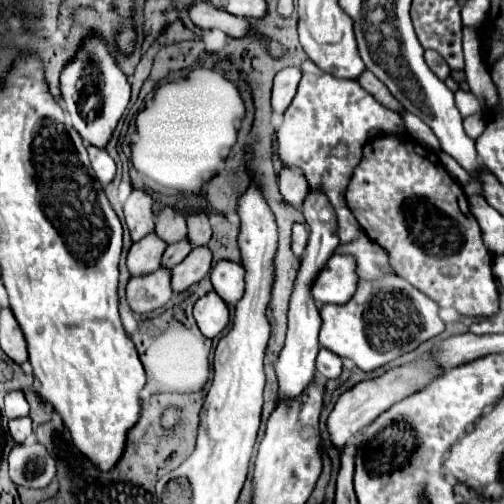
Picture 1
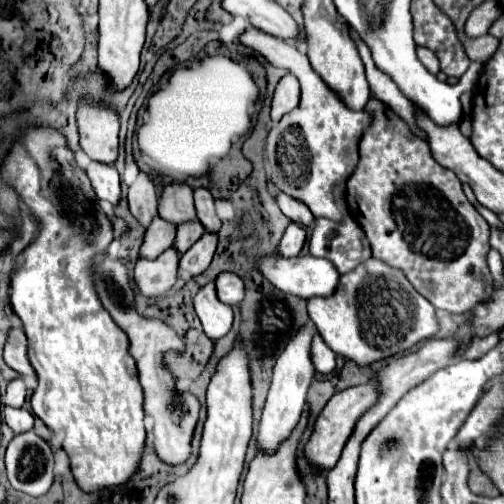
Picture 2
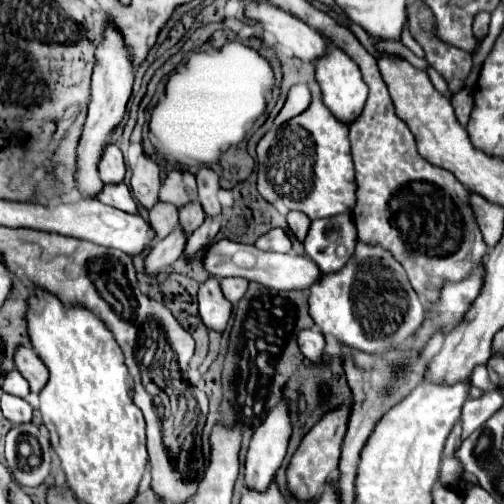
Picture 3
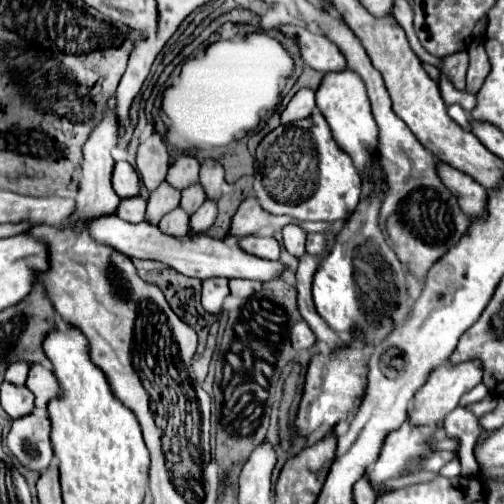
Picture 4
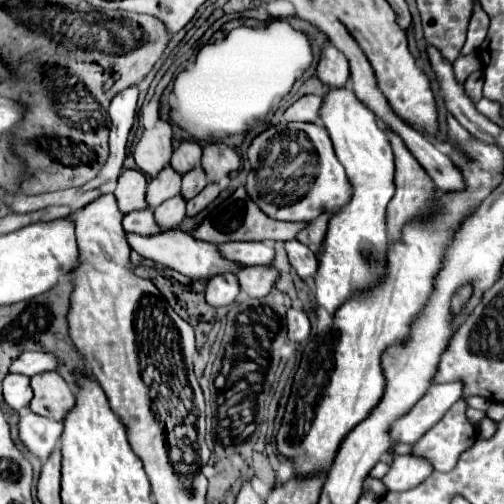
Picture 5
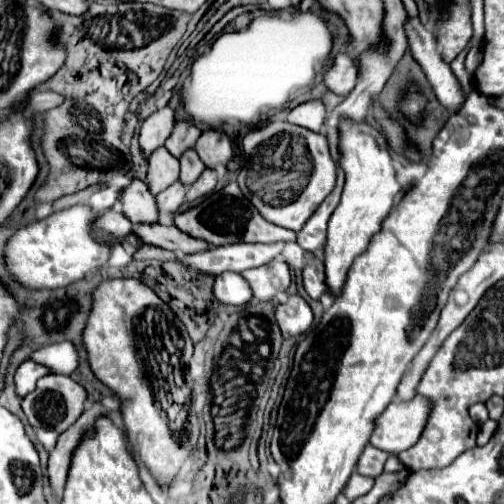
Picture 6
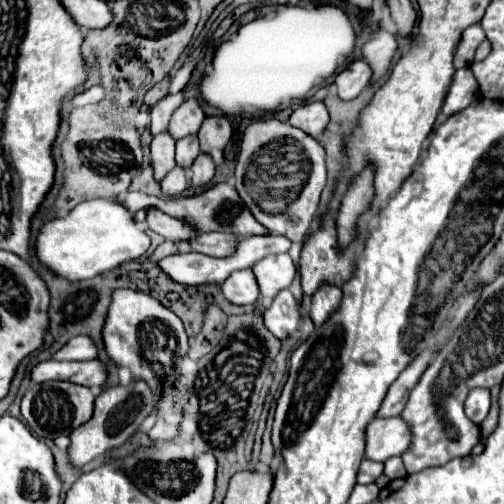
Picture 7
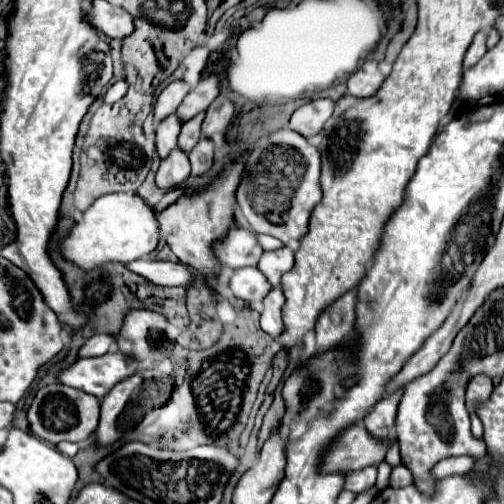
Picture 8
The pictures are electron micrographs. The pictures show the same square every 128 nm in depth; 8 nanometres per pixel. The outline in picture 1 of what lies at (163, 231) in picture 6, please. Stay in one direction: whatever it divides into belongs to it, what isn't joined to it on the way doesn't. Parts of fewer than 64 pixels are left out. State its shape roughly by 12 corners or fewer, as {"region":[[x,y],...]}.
{"region":[[88,146],[92,170],[108,186],[116,176],[106,150]]}

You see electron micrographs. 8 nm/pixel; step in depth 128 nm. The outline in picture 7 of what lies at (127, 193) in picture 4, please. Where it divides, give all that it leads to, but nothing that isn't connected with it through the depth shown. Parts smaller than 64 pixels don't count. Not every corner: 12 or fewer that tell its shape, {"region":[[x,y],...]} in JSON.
{"region":[[148,210],[148,226],[174,244],[196,236],[192,224]]}

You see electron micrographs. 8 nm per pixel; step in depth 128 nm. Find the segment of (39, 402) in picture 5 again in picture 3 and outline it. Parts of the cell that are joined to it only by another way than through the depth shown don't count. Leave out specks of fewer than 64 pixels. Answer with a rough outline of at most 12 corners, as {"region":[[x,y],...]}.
{"region":[[18,348],[14,362],[38,394],[48,382],[48,368],[34,348]]}

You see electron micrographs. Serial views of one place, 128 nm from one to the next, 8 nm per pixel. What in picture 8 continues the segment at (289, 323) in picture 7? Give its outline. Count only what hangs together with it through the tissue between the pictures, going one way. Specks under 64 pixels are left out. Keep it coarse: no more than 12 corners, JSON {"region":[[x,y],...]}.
{"region":[[280,288],[264,298],[260,326],[272,338],[284,330]]}

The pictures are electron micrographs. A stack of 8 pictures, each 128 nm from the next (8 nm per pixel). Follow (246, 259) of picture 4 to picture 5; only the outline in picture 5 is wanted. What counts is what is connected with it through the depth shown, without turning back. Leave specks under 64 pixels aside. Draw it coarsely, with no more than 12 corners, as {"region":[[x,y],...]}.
{"region":[[182,230],[126,234],[132,250],[192,278],[238,270]]}

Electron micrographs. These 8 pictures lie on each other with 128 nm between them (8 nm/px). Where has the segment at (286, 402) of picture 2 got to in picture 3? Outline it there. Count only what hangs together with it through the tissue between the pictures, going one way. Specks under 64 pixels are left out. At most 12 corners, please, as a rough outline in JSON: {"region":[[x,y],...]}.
{"region":[[288,404],[256,428],[246,464],[248,490],[266,492],[286,456]]}

